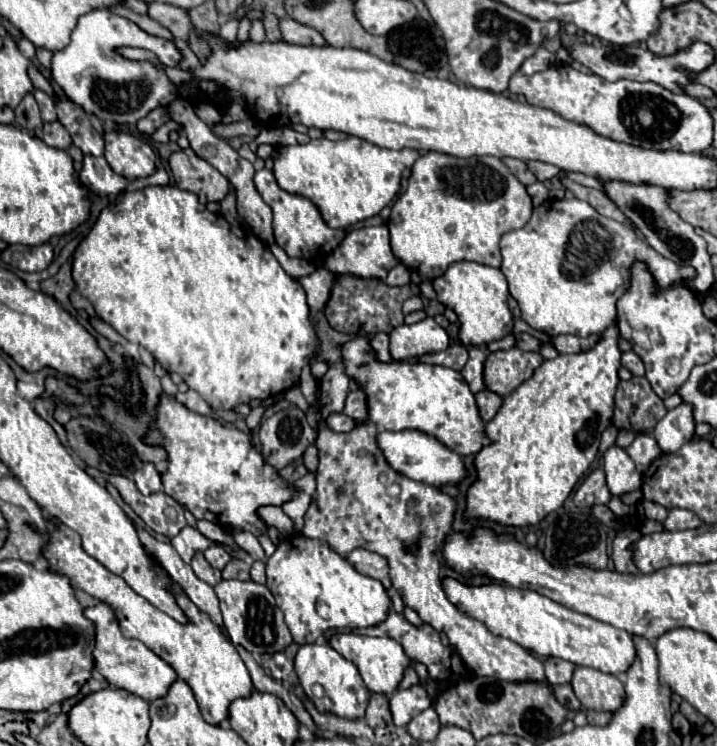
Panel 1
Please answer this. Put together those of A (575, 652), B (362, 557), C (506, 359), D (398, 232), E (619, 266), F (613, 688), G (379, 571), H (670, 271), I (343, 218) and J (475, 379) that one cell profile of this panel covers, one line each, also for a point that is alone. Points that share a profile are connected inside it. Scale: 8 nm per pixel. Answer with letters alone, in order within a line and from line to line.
A
B G
C
D
E H
F
I
J

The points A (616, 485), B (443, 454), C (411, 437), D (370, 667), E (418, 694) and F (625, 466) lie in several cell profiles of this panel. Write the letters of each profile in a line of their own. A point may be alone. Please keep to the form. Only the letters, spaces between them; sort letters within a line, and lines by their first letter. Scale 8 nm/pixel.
A F
B C
D
E

